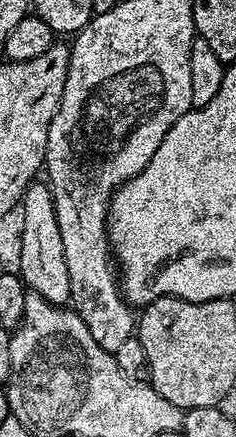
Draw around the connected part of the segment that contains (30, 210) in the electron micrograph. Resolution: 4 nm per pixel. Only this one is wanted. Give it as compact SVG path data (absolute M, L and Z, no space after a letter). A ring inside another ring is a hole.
M35 182L26 187L20 201L22 212L22 245L18 248L18 267L16 272L26 288L35 296L42 296L48 302L63 306L70 304L70 287L68 286L68 261L64 258L64 242L60 239L60 226L56 222L54 195L50 193L49 183Z

